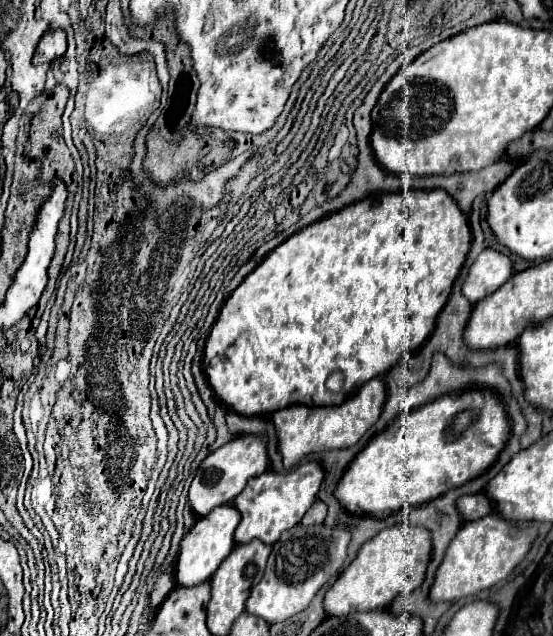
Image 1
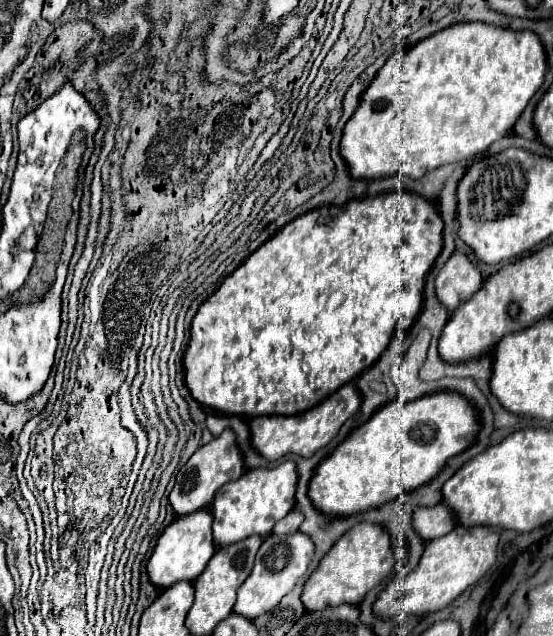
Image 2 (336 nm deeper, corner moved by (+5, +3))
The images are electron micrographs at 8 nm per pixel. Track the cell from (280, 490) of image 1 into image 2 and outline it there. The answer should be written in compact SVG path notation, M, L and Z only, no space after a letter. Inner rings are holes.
M287 460L275 468L245 470L245 474L237 482L221 486L221 490L217 490L217 498L211 504L215 544L227 546L245 540L253 534L263 538L269 536L275 522L279 522L287 512L293 510L295 486L297 486L297 470L293 460Z

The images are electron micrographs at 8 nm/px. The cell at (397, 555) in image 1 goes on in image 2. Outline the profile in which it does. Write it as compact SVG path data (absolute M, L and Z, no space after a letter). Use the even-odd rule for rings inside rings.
M361 522L347 530L321 558L315 572L307 578L301 594L301 602L307 610L317 612L341 604L357 606L365 594L375 588L383 578L387 578L397 564L397 556L393 552L391 536L377 524Z

